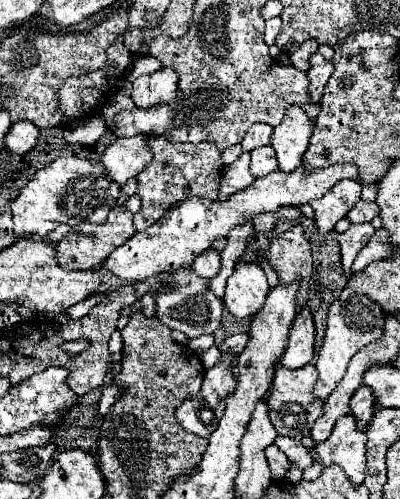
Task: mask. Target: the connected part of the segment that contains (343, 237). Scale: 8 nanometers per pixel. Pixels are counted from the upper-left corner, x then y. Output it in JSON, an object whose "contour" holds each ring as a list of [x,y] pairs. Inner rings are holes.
{"contour":[[[363,223],[363,225],[351,225],[345,233],[339,235],[339,245],[341,245],[341,257],[343,257],[343,271],[349,277],[351,275],[351,265],[355,261],[355,257],[359,255],[359,251],[367,245],[367,241],[373,237],[375,229],[371,223]]]}

